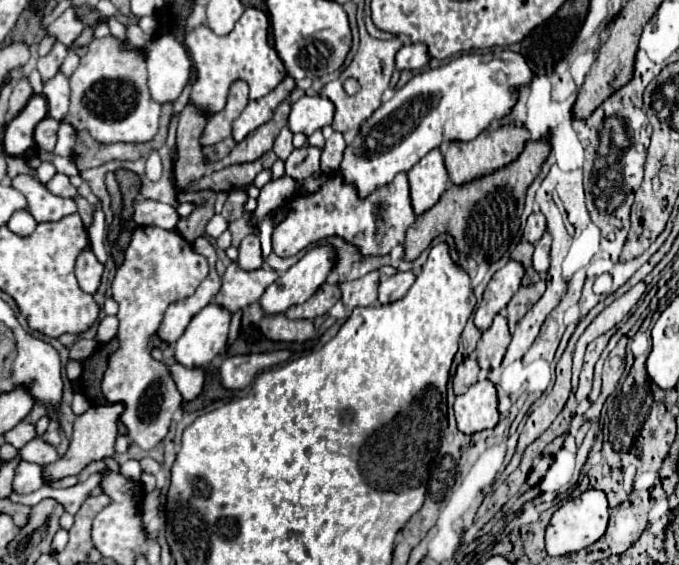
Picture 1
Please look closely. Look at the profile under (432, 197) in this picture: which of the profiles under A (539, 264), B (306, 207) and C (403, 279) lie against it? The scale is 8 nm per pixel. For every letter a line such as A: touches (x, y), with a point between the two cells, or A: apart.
A: apart
B: touches (410, 195)
C: apart

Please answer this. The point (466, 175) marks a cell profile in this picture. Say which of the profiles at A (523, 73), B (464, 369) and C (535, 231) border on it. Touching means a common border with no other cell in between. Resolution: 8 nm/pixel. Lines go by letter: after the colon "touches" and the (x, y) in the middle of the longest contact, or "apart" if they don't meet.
A: touches (473, 138)
B: apart
C: apart

